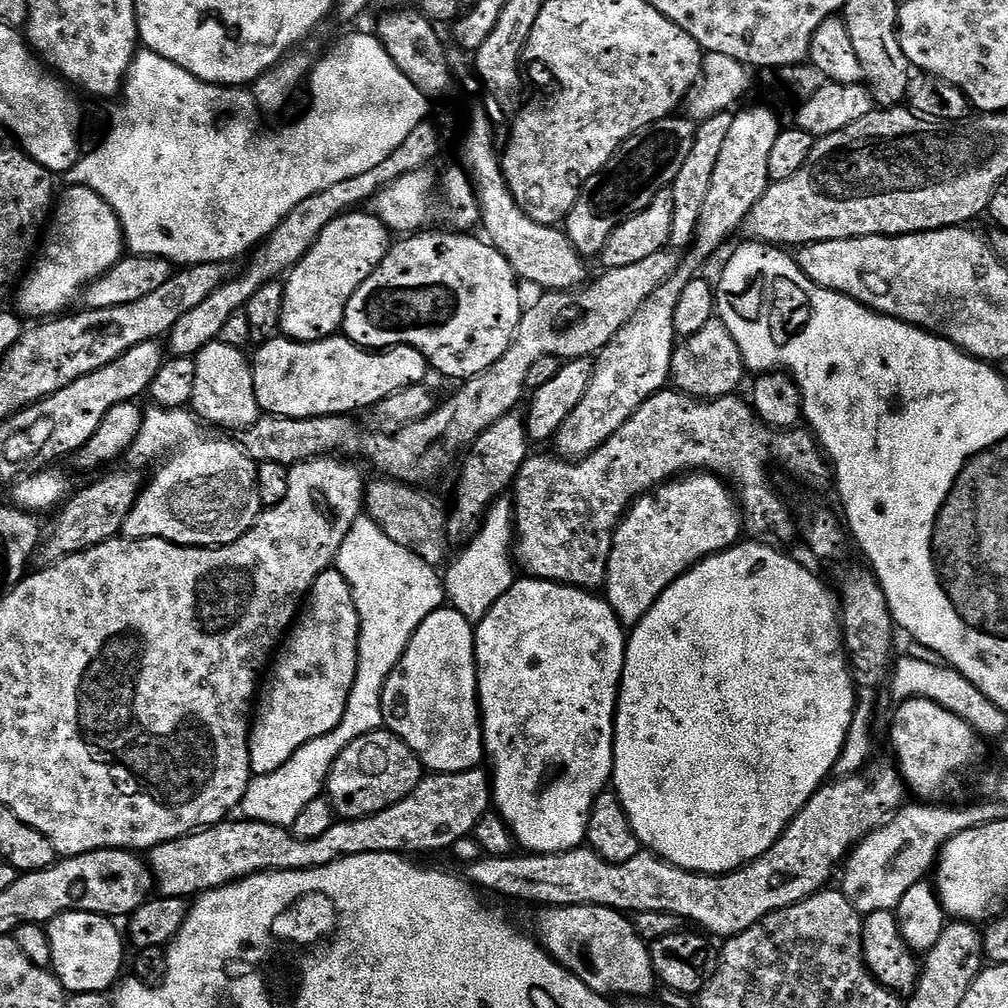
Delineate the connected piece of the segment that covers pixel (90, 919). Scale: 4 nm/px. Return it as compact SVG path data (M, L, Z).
M63 912L46 925L52 955L51 971L60 979L65 993L107 993L117 987L120 971L124 968L126 940L121 929L119 932L112 924L115 923L109 917L93 912Z

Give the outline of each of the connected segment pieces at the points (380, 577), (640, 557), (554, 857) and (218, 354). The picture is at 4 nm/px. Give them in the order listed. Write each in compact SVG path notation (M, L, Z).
M361 518L354 522L336 555L334 568L352 587L360 615L358 670L344 717L334 731L306 742L281 768L251 780L239 806L243 819L288 828L310 802L321 799L338 754L342 754L350 742L384 728L382 696L386 682L418 626L434 610L443 607L439 571L398 542L391 541L373 520Z
M685 474L641 496L629 508L628 515L614 533L606 581L608 605L614 609L621 624L635 626L654 606L654 602L658 602L660 595L678 577L685 576L689 568L741 543L742 508L730 488L728 493L727 487L729 488L729 485L715 474Z
M899 767L892 768L876 768L872 772L872 780L867 780L864 774L855 776L845 776L843 778L833 779L831 782L825 783L817 792L809 798L808 803L801 808L799 814L790 821L785 828L780 839L777 840L775 846L771 848L764 856L759 856L757 860L753 860L750 864L745 864L743 868L737 868L735 872L725 872L723 876L707 876L701 872L687 872L678 866L674 866L670 862L661 860L655 852L647 850L640 851L634 858L630 858L630 862L622 862L621 864L611 864L603 860L597 852L593 852L587 846L572 848L569 852L552 852L549 856L537 856L535 854L513 854L510 856L484 856L478 862L467 865L466 876L469 881L477 889L483 890L485 893L497 892L500 896L505 896L508 900L525 900L528 904L540 904L539 906L555 906L557 908L571 908L573 904L597 904L603 908L614 908L618 912L625 914L635 914L637 912L665 912L666 914L674 914L675 916L684 917L685 921L694 923L699 926L705 933L711 934L713 937L727 938L729 936L737 936L746 930L750 930L750 926L754 926L762 918L766 918L770 914L774 914L783 908L794 906L798 902L802 902L807 896L812 896L815 892L827 889L829 887L828 879L837 872L838 869L848 859L850 853L857 844L864 839L865 836L871 835L881 825L885 823L897 810L903 808L906 804L904 799L906 793L906 785L903 776L900 775Z
M217 342L206 345L195 356L197 370L190 408L206 423L217 424L220 428L243 430L260 421L262 413L254 394L254 374L249 357L244 355L239 348Z

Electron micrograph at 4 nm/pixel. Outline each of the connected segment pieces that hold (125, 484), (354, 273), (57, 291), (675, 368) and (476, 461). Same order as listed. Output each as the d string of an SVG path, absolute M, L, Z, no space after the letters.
M116 472L113 476L104 476L97 484L90 484L82 489L76 497L73 495L59 509L60 517L56 520L56 525L52 528L52 533L47 533L46 539L41 543L39 551L36 552L34 560L40 568L51 568L53 564L57 564L66 556L73 556L79 552L84 552L88 548L98 546L107 540L115 540L123 533L126 518L130 518L132 507L138 502L142 491L142 480L140 484L140 476L136 472Z
M353 210L344 213L334 222L330 222L330 226L326 226L326 230L322 230L318 242L314 242L311 250L298 261L296 267L288 273L283 281L284 301L282 302L280 332L287 339L297 340L303 344L318 342L328 336L337 335L343 329L346 306L350 302L350 298L354 298L354 290L358 290L358 286L362 286L362 282L366 282L366 278L370 278L370 274L374 274L374 270L388 253L389 247L388 228L378 217L372 215L371 211Z
M68 186L65 189L64 197L62 192L47 225L35 261L36 272L27 273L24 289L22 284L14 296L20 303L19 315L24 318L56 318L67 313L71 309L68 307L81 299L84 289L106 275L126 252L124 231L112 207L89 188Z
M719 318L706 322L698 334L677 343L676 350L672 353L671 383L693 398L718 400L721 396L731 396L743 382L744 376L746 377L746 369L738 342L734 342L730 330L726 330Z
M519 411L507 412L490 426L467 449L464 473L456 488L456 505L451 505L448 530L453 541L467 542L480 531L481 523L493 504L515 485L522 466L529 460L528 422Z

